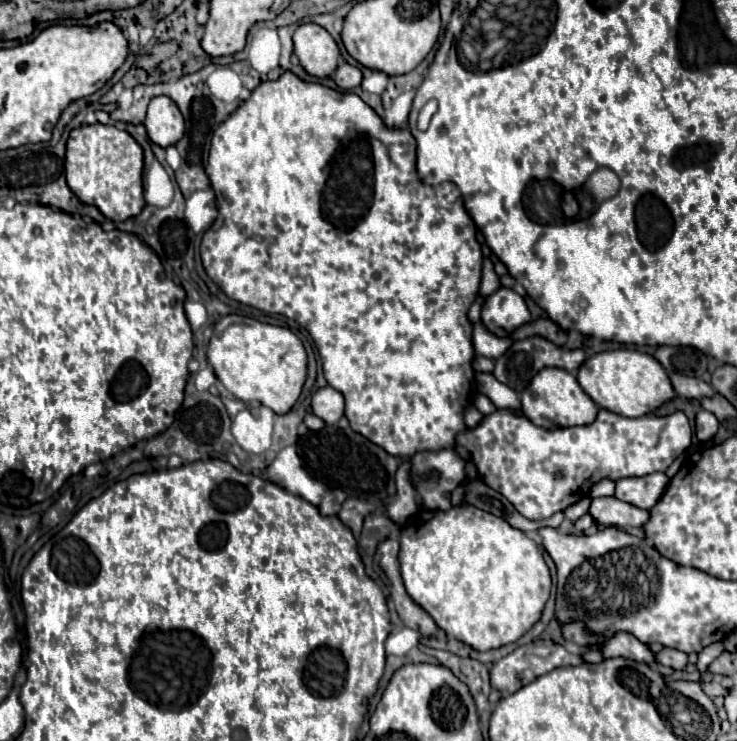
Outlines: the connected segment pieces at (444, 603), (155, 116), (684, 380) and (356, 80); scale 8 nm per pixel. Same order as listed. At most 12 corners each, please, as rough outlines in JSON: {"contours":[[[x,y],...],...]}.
{"contours":[[[473,505],[399,535],[409,597],[475,651],[539,619],[551,573]],[[151,99],[143,125],[159,147],[175,145],[185,131],[177,105]],[[681,373],[669,375],[677,395],[685,399],[713,397],[709,383]],[[341,63],[333,73],[339,89],[351,91],[361,85],[361,71]]]}

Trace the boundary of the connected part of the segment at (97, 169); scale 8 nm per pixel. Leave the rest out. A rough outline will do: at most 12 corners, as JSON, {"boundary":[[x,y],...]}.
{"boundary":[[113,125],[71,131],[71,191],[115,223],[137,217],[143,149]]}

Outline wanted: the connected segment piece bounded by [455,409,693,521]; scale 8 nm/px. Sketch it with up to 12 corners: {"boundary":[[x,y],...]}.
{"boundary":[[601,409],[547,431],[495,411],[455,451],[527,519],[645,477],[691,425]]}

